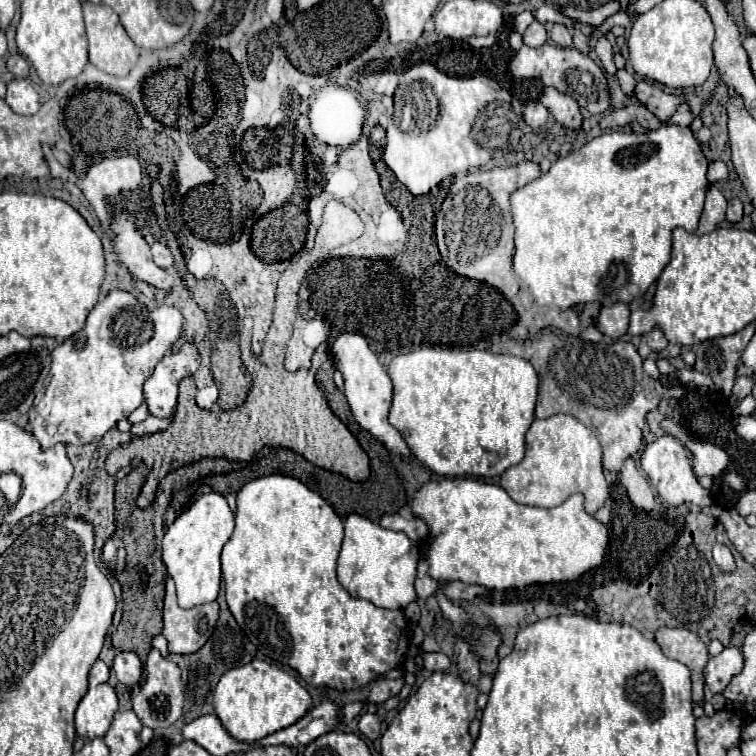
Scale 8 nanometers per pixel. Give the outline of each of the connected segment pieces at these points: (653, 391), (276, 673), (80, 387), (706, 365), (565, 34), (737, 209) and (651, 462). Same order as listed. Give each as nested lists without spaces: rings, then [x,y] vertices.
[[[547,333],[539,339],[515,339],[501,341],[491,347],[495,353],[511,353],[525,357],[539,375],[539,397],[535,415],[539,419],[547,419],[557,413],[567,413],[579,419],[585,427],[589,427],[603,447],[603,467],[609,471],[619,471],[627,457],[633,457],[643,441],[641,429],[645,425],[645,415],[657,407],[663,397],[680,399],[686,392],[682,386],[665,388],[657,379],[651,379],[643,371],[643,361],[633,347],[633,343],[615,341],[615,343],[591,343],[591,341],[573,341],[573,337],[559,337],[555,333]]]
[[[253,659],[247,665],[233,667],[221,675],[213,691],[213,709],[227,733],[237,741],[259,741],[279,729],[293,725],[305,711],[311,709],[309,693],[295,681],[293,675],[265,661]]]
[[[111,291],[89,313],[83,327],[85,343],[61,343],[51,351],[51,371],[43,397],[29,411],[29,425],[33,437],[41,443],[41,449],[49,449],[55,443],[63,445],[87,445],[99,441],[117,421],[129,417],[143,403],[143,383],[153,375],[155,365],[165,357],[169,347],[181,337],[183,315],[175,307],[145,309],[131,293]]]
[[[755,323],[747,325],[739,333],[733,333],[729,337],[719,339],[707,339],[695,347],[695,369],[701,373],[711,375],[715,387],[723,391],[725,395],[731,393],[733,381],[735,381],[735,369],[741,359],[743,349],[751,341],[755,333]]]
[[[555,23],[553,29],[551,29],[551,39],[557,43],[557,45],[573,45],[571,43],[571,33],[565,25],[561,23]]]
[[[731,199],[729,209],[727,209],[727,221],[729,223],[739,223],[741,219],[743,219],[743,203],[739,199]]]
[[[663,435],[657,441],[649,443],[641,455],[641,469],[645,471],[645,475],[657,489],[657,495],[659,495],[663,507],[679,507],[683,503],[691,503],[691,505],[699,505],[699,507],[711,505],[711,493],[699,485],[699,481],[693,475],[693,469],[689,465],[689,459],[685,455],[685,449],[675,437]]]

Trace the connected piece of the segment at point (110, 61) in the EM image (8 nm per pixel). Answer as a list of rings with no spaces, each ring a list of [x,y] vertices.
[[[85,1],[83,3],[83,15],[85,15],[85,27],[87,27],[87,37],[89,37],[89,61],[115,77],[125,77],[139,59],[139,47],[131,41],[131,37],[127,35],[127,31],[123,29],[119,15],[107,7],[107,5],[95,5]]]

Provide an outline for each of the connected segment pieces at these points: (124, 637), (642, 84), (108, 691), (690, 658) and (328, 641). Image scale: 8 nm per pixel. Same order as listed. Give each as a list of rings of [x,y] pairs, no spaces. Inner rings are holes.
[[[145,465],[135,467],[127,477],[123,477],[115,487],[115,537],[125,543],[127,549],[127,567],[117,575],[117,581],[123,589],[123,619],[113,633],[113,647],[119,651],[133,651],[141,661],[147,659],[151,641],[163,629],[163,599],[165,597],[165,580],[167,571],[161,558],[161,542],[164,536],[164,514],[169,507],[175,479],[168,474],[157,489],[157,497],[148,509],[139,509],[135,499],[145,483],[147,469]]]
[[[637,79],[637,85],[635,85],[635,95],[639,97],[639,101],[651,111],[655,113],[661,121],[669,119],[679,103],[681,103],[681,97],[677,93],[669,93],[669,91],[663,91],[661,87],[653,85],[653,83],[647,83],[643,79]]]
[[[109,683],[89,689],[75,713],[77,735],[81,735],[83,739],[105,737],[117,711],[117,705],[119,701],[115,689]]]
[[[659,627],[655,631],[655,641],[661,647],[661,651],[671,657],[677,659],[681,663],[685,663],[691,671],[691,681],[693,681],[693,703],[701,703],[703,701],[703,669],[707,665],[709,653],[705,643],[693,635],[687,629],[669,629],[669,627]]]
[[[267,475],[267,477],[259,477],[249,481],[239,493],[237,493],[237,517],[235,517],[235,531],[231,535],[231,539],[227,541],[227,545],[223,547],[223,555],[221,555],[221,569],[223,569],[223,579],[225,579],[225,593],[227,593],[227,605],[235,617],[235,621],[239,623],[239,627],[245,631],[245,635],[251,639],[251,643],[269,659],[281,663],[281,665],[289,665],[291,669],[295,669],[297,673],[301,673],[301,677],[309,683],[309,685],[317,685],[317,687],[333,687],[339,691],[349,691],[349,689],[361,689],[365,685],[369,685],[373,679],[377,679],[377,675],[385,675],[387,671],[395,669],[397,665],[401,665],[401,655],[397,653],[399,647],[399,639],[405,643],[407,639],[407,631],[397,627],[399,621],[395,621],[397,613],[401,611],[393,611],[393,609],[381,609],[375,607],[373,603],[365,601],[365,599],[357,599],[351,597],[341,583],[337,581],[335,575],[335,567],[337,567],[337,557],[341,551],[341,541],[343,541],[343,521],[339,519],[339,515],[331,509],[331,505],[317,493],[313,493],[311,489],[307,489],[299,479],[295,477],[285,477],[285,475]]]

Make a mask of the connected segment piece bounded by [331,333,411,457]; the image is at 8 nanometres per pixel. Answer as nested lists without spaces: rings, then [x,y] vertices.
[[[343,333],[337,337],[337,341],[333,343],[333,361],[335,367],[343,373],[345,377],[345,389],[347,389],[347,401],[351,407],[351,413],[355,417],[355,421],[369,431],[375,439],[383,441],[383,445],[391,451],[397,453],[401,457],[409,457],[411,451],[405,443],[405,439],[401,437],[401,433],[387,421],[389,415],[389,407],[391,407],[391,393],[393,393],[393,385],[391,379],[387,375],[387,371],[383,369],[383,365],[379,363],[377,355],[371,353],[367,341],[363,339],[363,335],[359,333]]]

